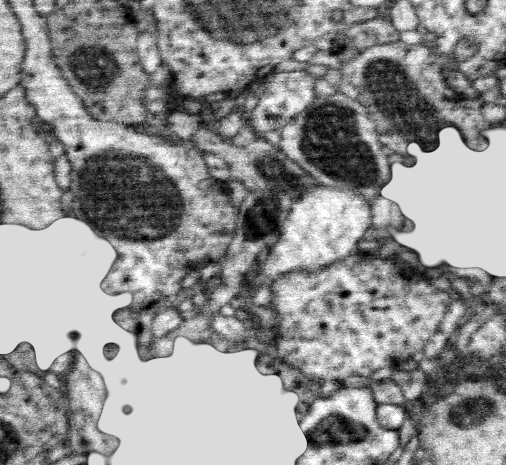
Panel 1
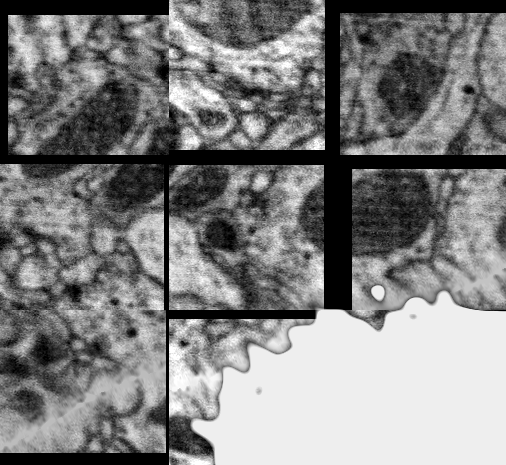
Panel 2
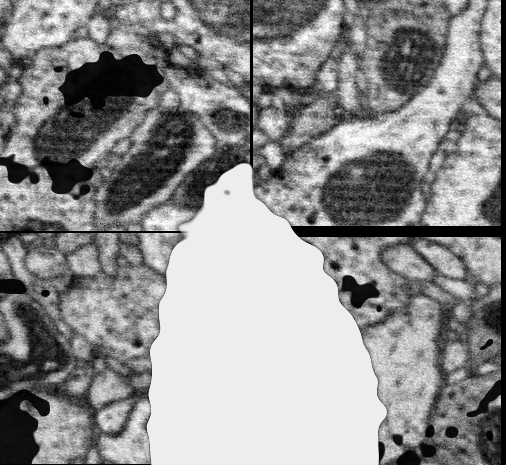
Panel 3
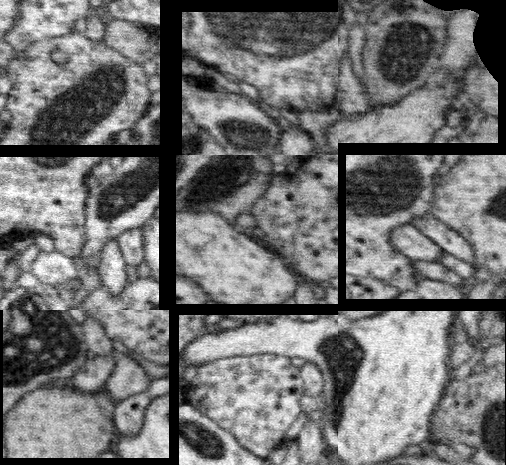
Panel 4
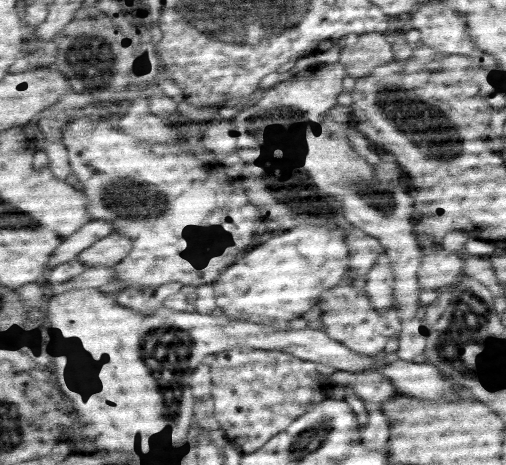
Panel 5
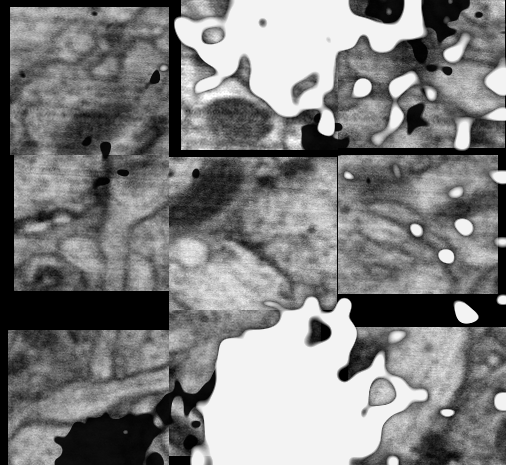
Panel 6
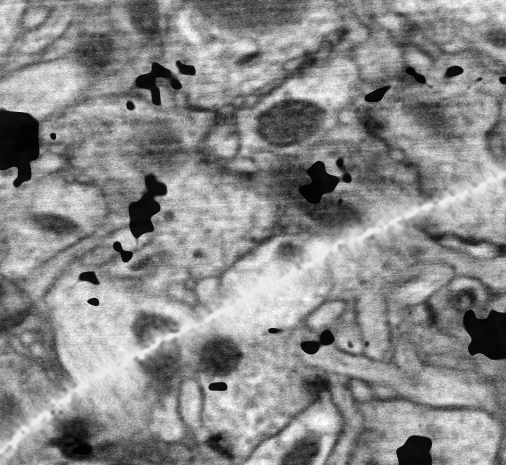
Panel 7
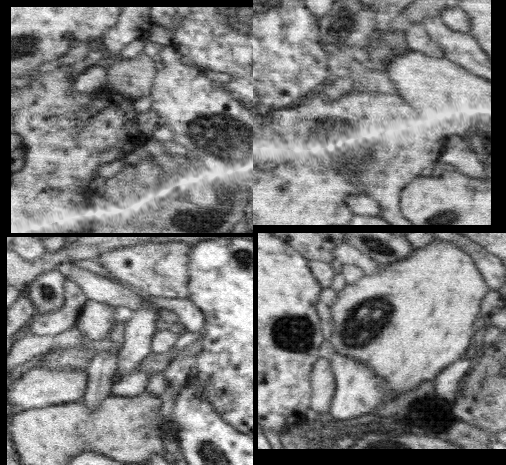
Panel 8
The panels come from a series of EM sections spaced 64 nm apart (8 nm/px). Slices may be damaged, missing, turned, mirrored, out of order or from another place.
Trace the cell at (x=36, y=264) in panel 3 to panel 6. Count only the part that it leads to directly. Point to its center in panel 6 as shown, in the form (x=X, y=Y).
(x=83, y=253)

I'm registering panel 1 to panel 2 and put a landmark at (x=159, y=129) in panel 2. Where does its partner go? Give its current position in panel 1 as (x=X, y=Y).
(x=344, y=111)

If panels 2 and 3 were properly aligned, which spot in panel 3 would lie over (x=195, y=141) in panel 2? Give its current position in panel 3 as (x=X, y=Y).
(x=213, y=141)

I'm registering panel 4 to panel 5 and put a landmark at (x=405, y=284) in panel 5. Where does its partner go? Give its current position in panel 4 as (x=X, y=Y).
(x=90, y=285)

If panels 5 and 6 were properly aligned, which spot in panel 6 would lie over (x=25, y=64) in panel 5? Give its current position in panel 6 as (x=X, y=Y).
(x=478, y=56)

